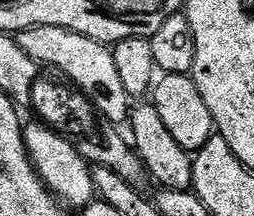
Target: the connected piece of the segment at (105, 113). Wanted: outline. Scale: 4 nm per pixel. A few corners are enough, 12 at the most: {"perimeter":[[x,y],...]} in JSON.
{"perimeter":[[53,25],[20,31],[21,49],[64,76],[104,119],[128,122],[133,96],[113,50]]}

